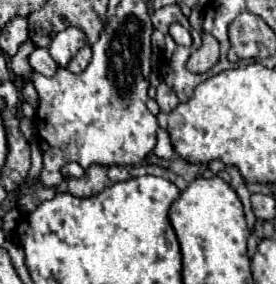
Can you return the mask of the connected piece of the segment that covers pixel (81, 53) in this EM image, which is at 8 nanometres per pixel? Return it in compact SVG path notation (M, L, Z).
M84 46L84 48L80 48L80 50L78 50L78 54L76 54L76 56L70 60L70 64L68 64L68 70L70 70L70 72L74 72L74 74L82 72L82 70L88 66L90 58L92 58L92 50L90 50L90 46Z

